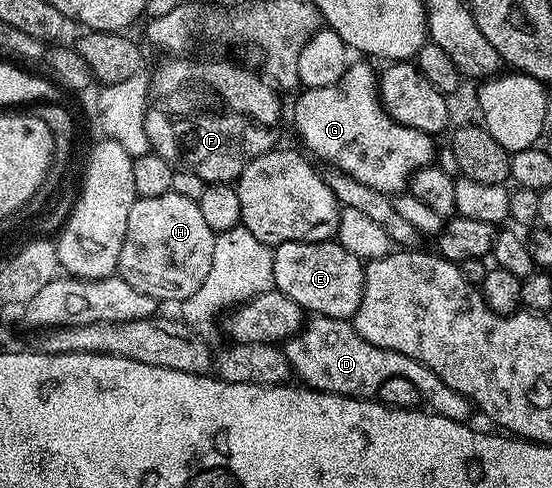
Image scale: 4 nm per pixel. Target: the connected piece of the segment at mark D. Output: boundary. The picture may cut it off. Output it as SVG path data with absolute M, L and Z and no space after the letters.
M311 315L304 331L285 341L284 351L293 371L302 375L305 387L316 392L333 392L335 396L377 397L380 386L388 378L408 378L416 390L428 401L429 411L435 416L469 421L472 413L470 399L448 386L439 376L432 374L428 366L408 358L408 354L396 354L396 350L384 350L372 346L354 328L350 320L337 320L327 316Z

